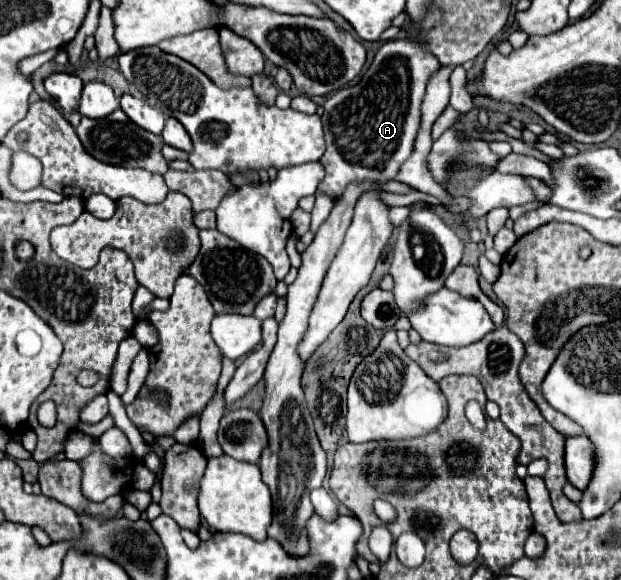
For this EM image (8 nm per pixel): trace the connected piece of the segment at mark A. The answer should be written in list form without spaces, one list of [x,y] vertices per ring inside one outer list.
[[[417,31],[403,39],[387,41],[375,53],[373,63],[357,85],[339,89],[325,101],[321,121],[327,149],[321,157],[325,179],[317,187],[319,193],[329,195],[337,203],[351,183],[371,181],[383,185],[395,181],[415,145],[429,73],[439,67],[441,63],[427,49],[425,31]]]

